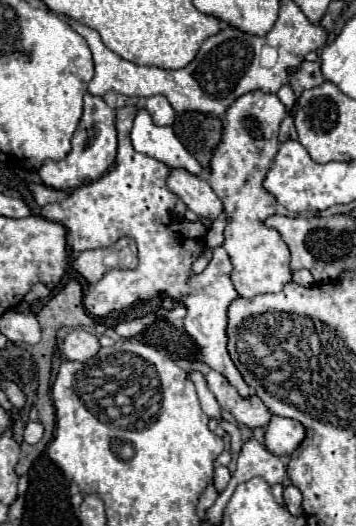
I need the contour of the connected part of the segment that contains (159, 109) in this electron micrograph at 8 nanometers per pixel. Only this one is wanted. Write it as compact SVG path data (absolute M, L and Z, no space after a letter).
M154 95L146 99L146 111L152 115L156 125L172 125L174 123L174 109L164 95Z

